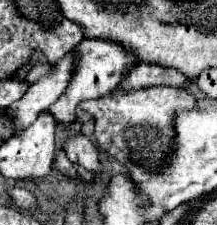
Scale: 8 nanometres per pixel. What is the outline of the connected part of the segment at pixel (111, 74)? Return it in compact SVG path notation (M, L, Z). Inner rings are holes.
M89 38L79 42L69 52L69 56L73 56L71 80L69 80L63 96L49 108L49 112L55 116L57 122L71 122L75 118L75 110L81 100L99 98L99 96L105 96L111 90L115 90L115 86L121 82L121 76L137 62L135 56L131 54L131 50L125 50L123 46L113 44L109 40L89 40Z

